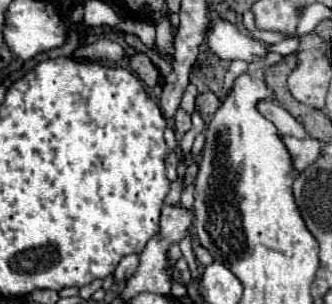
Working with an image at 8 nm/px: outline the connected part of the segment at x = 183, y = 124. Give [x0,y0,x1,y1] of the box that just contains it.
[174,107,192,136]

